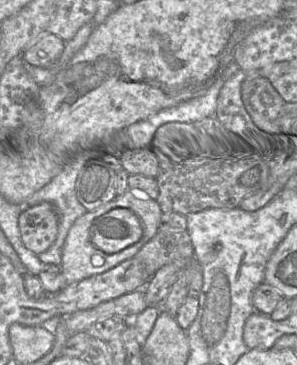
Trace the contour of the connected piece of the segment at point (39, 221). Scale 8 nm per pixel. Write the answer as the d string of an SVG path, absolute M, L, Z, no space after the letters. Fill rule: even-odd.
M48 202L22 206L18 225L23 244L38 255L54 242L58 228L58 215L55 207Z

